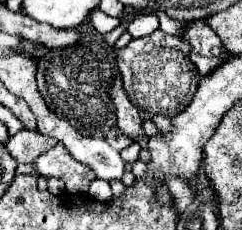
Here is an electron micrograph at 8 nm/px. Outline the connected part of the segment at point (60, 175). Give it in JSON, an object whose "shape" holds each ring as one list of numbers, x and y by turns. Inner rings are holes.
{"shape":[[57,145,39,155,33,165,43,177,63,179,67,191,73,195,85,195,91,181,95,179,95,173,91,173,91,169,87,169,85,165,79,165,63,145]]}

